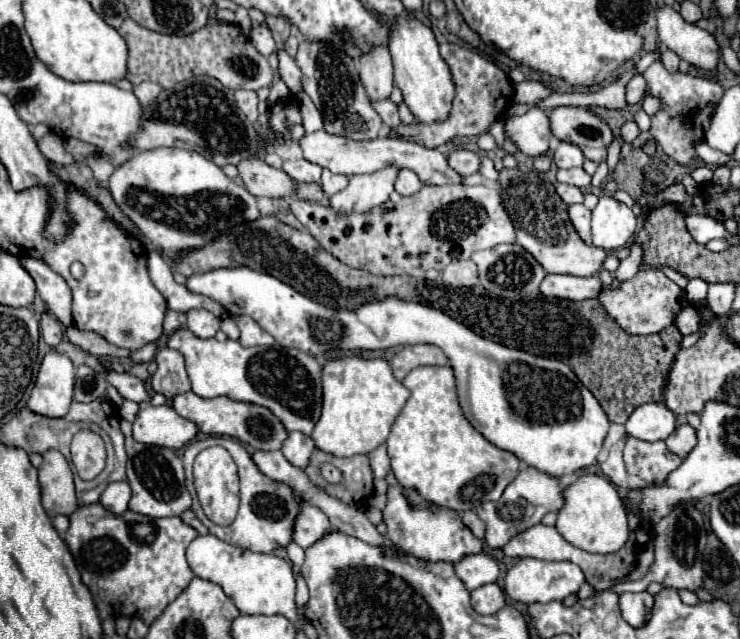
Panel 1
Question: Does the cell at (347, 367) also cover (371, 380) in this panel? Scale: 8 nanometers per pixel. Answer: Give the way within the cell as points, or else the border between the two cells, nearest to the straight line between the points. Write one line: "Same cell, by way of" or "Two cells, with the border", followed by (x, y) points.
Same cell, by way of (361, 367)

